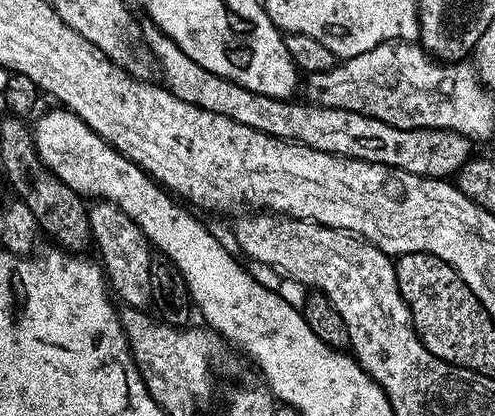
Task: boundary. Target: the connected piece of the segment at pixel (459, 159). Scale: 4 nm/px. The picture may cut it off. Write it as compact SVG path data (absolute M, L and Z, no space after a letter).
M152 23L144 26L143 41L155 58L156 68L161 68L161 73L165 76L164 84L170 93L183 99L183 103L203 107L215 115L227 115L227 119L235 119L235 123L243 123L243 127L255 127L255 131L263 131L272 137L293 141L296 145L306 145L315 151L336 157L379 163L420 177L452 178L471 159L470 138L464 137L462 133L452 133L449 129L391 127L391 123L383 123L355 111L339 111L335 107L314 105L304 100L301 102L298 99L259 95L187 59L187 55L179 51L176 43Z

